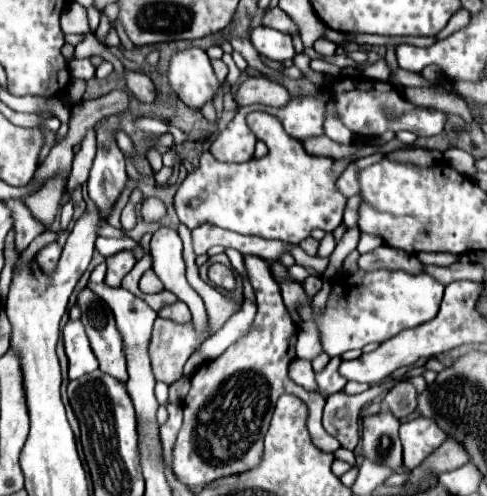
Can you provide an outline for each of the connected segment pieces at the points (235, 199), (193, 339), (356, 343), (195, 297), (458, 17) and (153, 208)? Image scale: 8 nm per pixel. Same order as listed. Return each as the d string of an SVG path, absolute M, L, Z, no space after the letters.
M253 112L247 116L247 124L255 132L255 136L267 144L269 154L263 158L241 162L241 164L225 164L225 162L217 162L211 156L211 152L203 152L199 158L199 166L187 174L187 178L179 184L177 194L173 198L173 206L175 206L179 220L189 230L209 222L209 224L215 224L219 228L233 230L239 234L292 244L299 244L311 234L311 230L316 228L325 232L335 230L343 220L343 210L347 202L347 198L337 188L337 176L333 172L335 160L327 156L307 154L303 150L303 144L287 136L287 132L283 132L283 126L269 114Z
M157 318L149 346L153 374L159 382L173 384L183 376L183 366L199 346L199 336L193 324L175 324Z
M373 270L343 276L343 286L333 284L329 302L319 316L323 348L329 356L363 348L369 342L385 342L401 330L415 328L437 316L445 286L429 274L407 274L403 270Z
M161 226L155 230L151 238L153 270L163 282L163 286L189 306L195 328L203 330L207 324L207 312L205 312L201 296L189 286L185 278L185 264L183 264L181 250L183 246L181 246L181 238L177 230L167 226Z
M459 10L457 14L453 14L453 16L451 16L449 24L447 24L439 34L437 34L437 38L447 38L449 34L457 32L459 28L465 28L465 26L469 24L469 20L471 20L471 14L469 14L467 10Z
M147 198L143 202L141 214L143 214L145 222L161 222L161 218L165 216L165 206L157 198Z

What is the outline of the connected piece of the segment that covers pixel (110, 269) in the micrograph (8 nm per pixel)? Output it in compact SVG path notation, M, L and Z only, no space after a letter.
M121 250L113 256L107 258L107 276L105 276L105 282L111 284L111 286L121 286L121 280L123 276L135 266L135 256L131 250Z

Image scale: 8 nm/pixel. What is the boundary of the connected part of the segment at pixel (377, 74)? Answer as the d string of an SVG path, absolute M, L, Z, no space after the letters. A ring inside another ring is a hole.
M379 60L375 64L369 64L363 68L363 76L369 76L373 80L389 80L389 68L385 60Z

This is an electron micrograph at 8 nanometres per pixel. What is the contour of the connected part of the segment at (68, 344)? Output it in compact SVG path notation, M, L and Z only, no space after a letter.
M67 320L63 328L63 346L69 358L69 378L81 378L93 370L97 370L95 354L91 352L85 328L79 320Z

